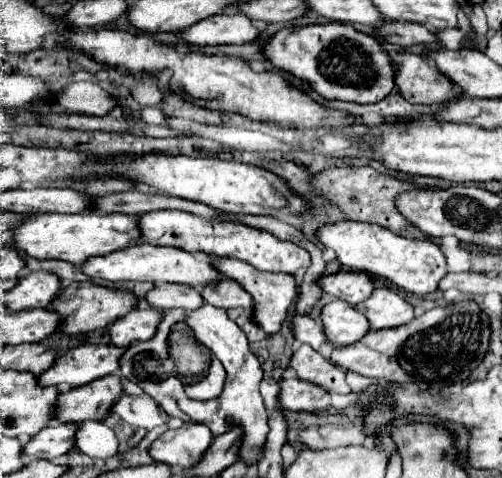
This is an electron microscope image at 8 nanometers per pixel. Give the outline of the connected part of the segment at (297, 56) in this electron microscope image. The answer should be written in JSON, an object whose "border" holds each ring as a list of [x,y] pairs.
{"border":[[[347,23],[305,25],[281,29],[265,45],[265,55],[271,63],[305,79],[321,97],[355,103],[377,103],[393,93],[397,67],[381,43],[365,31],[357,31]]]}

